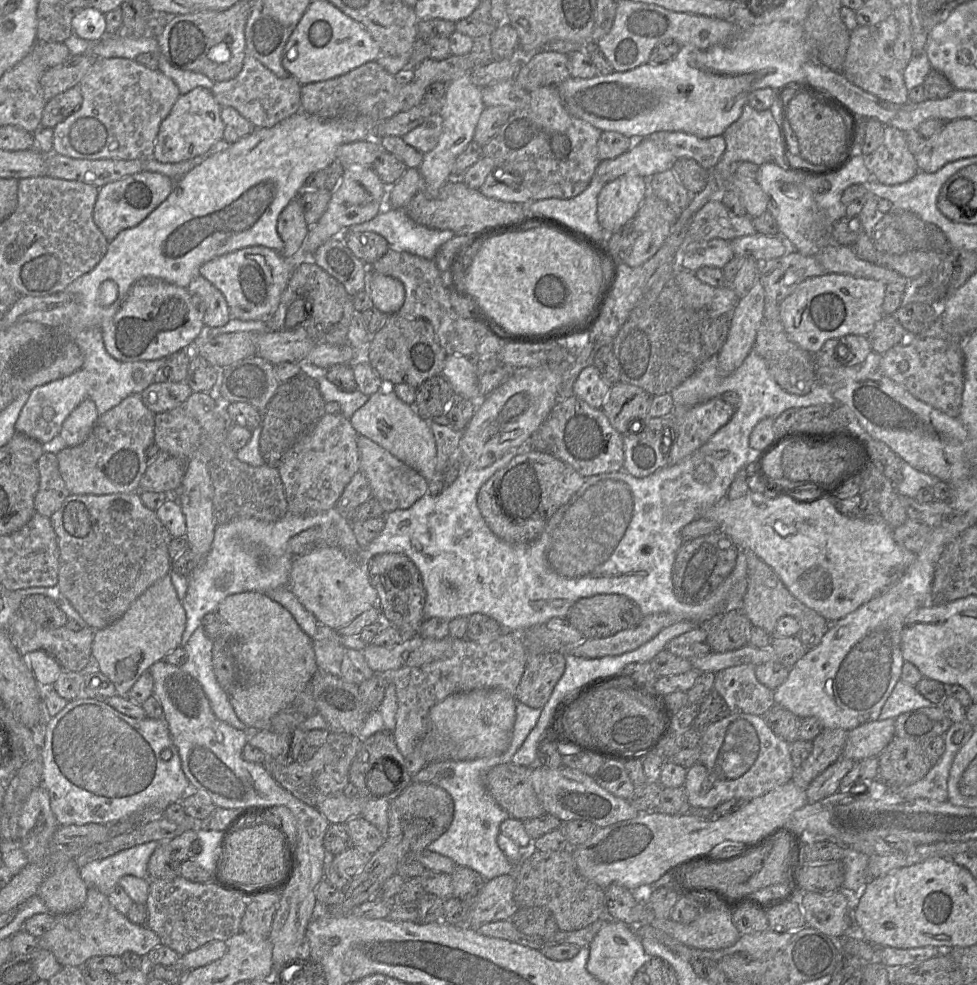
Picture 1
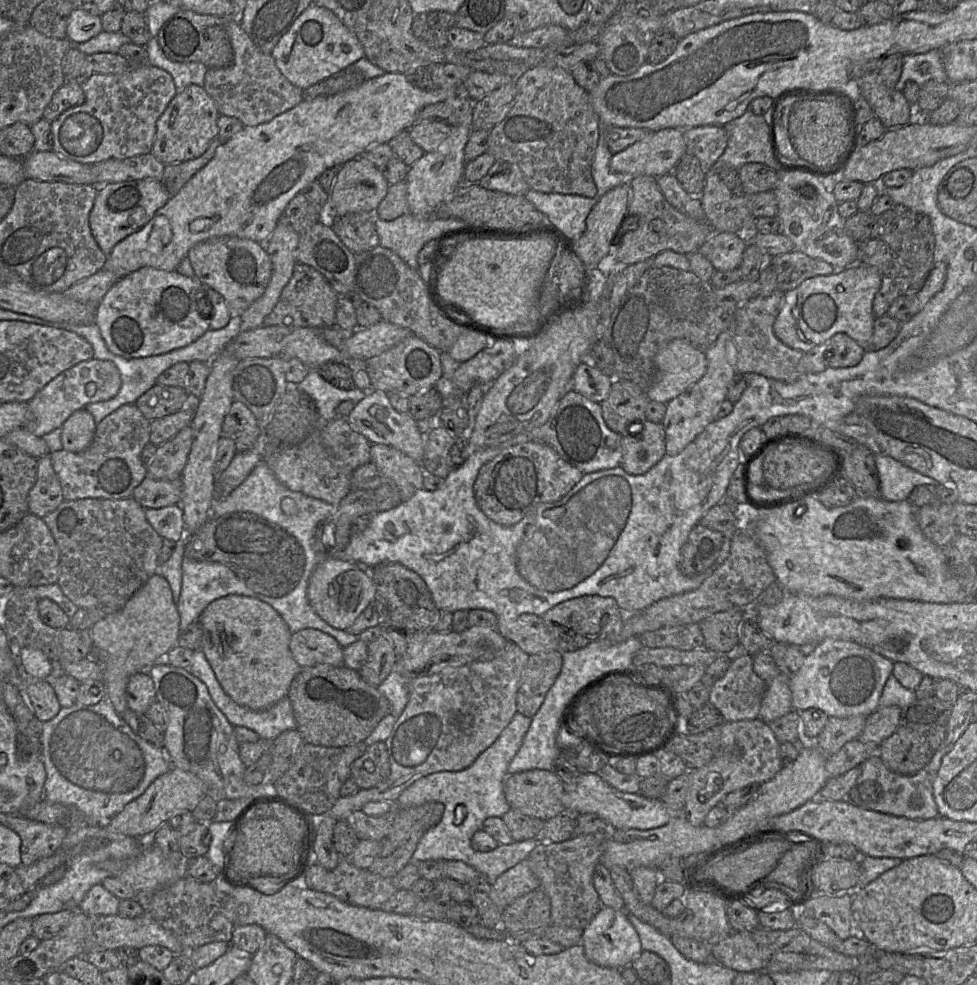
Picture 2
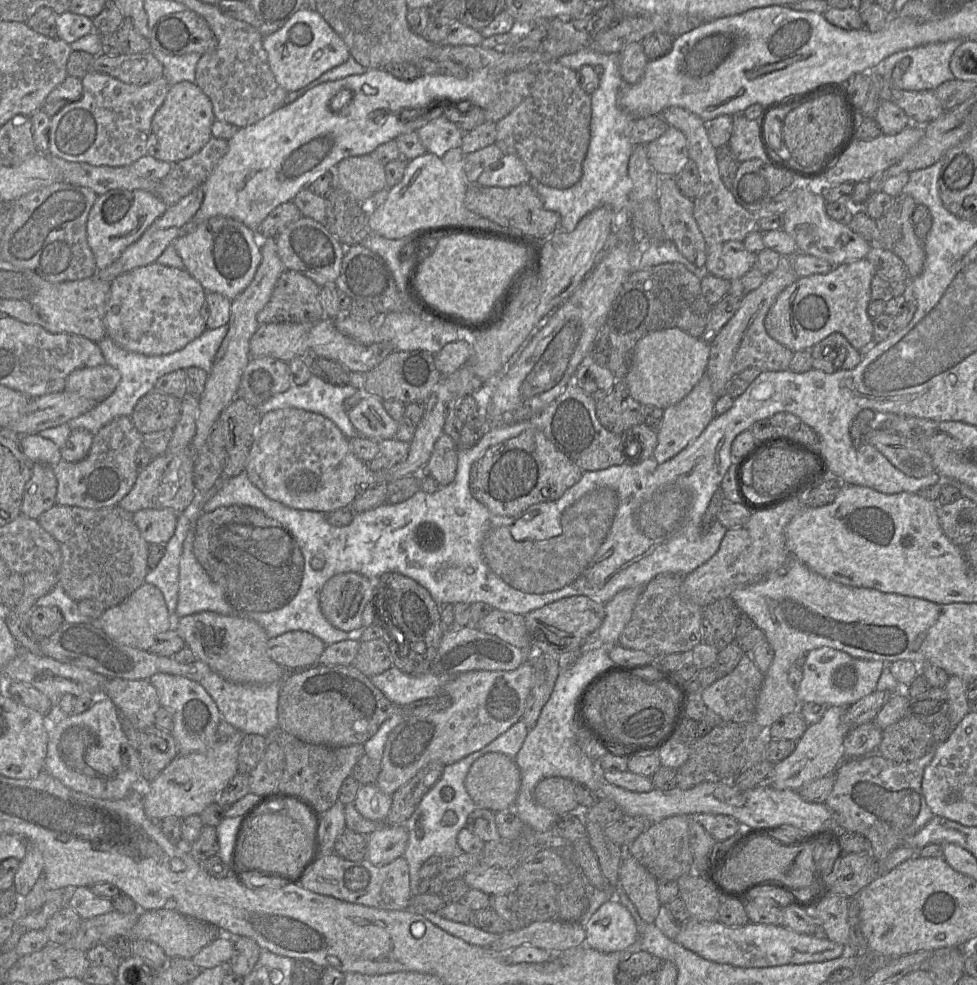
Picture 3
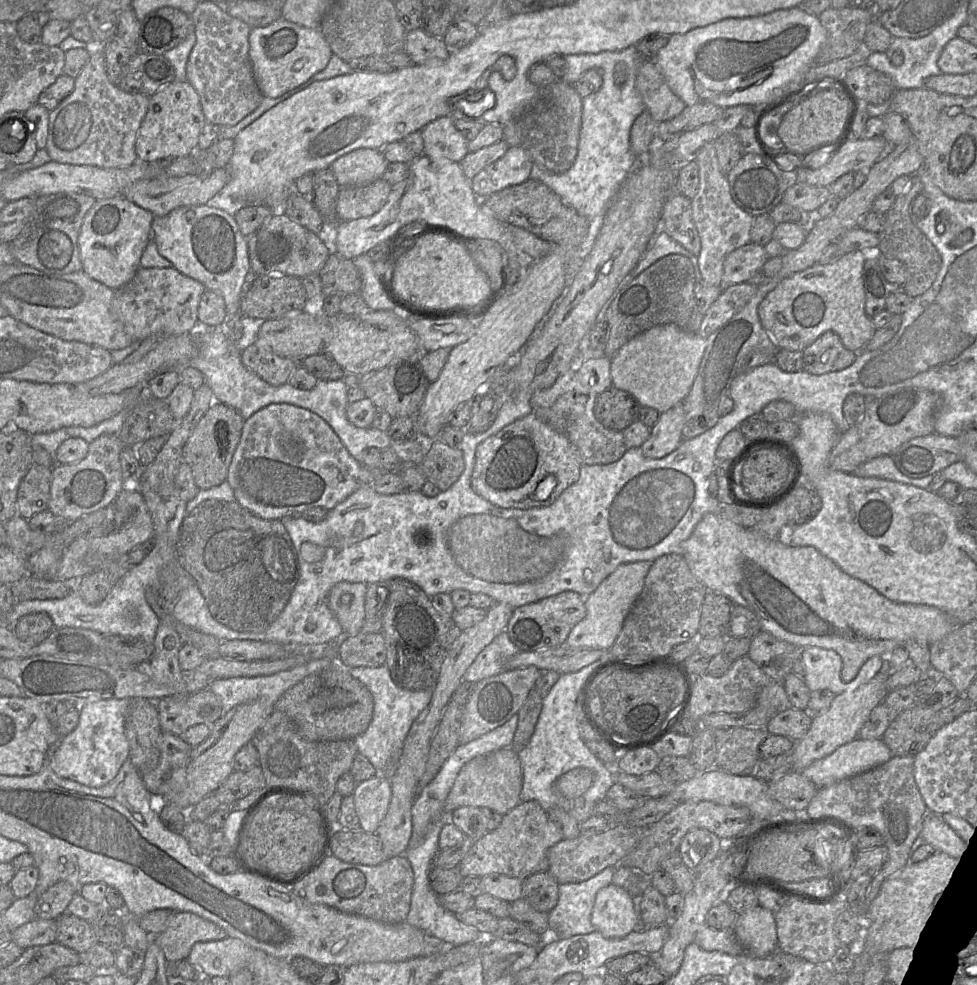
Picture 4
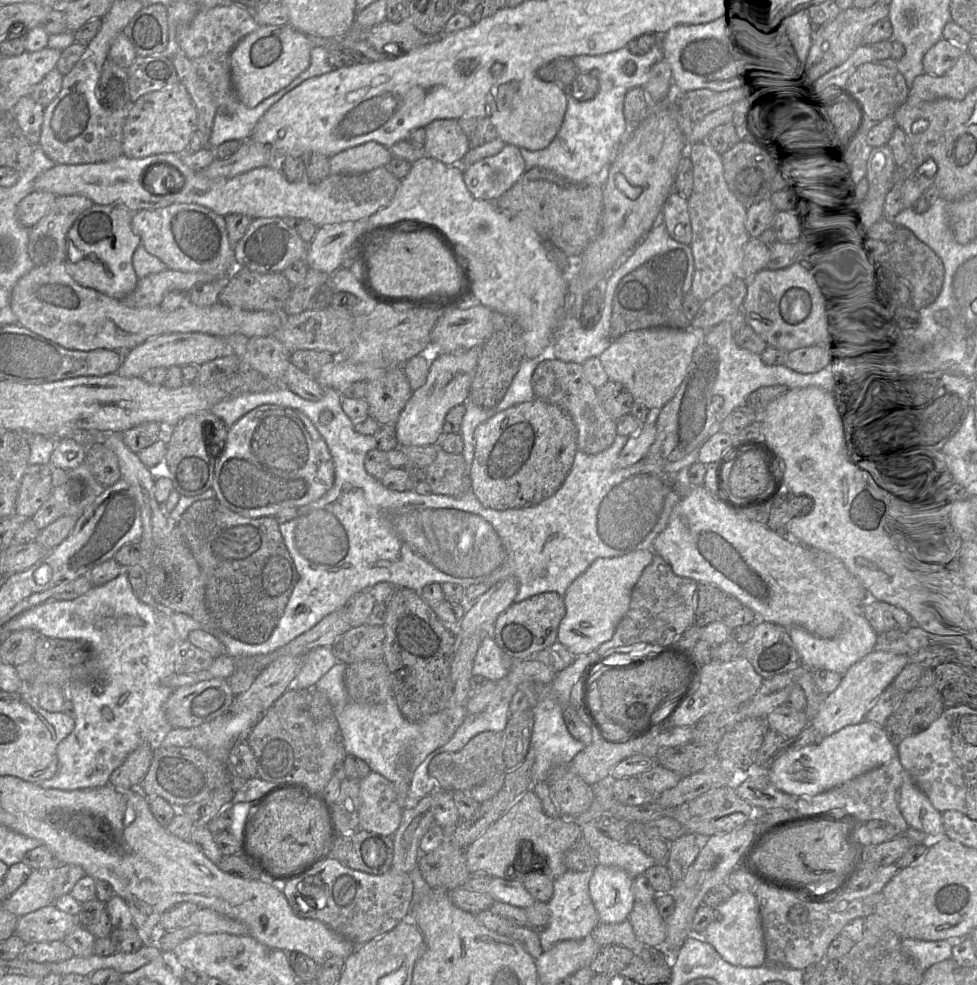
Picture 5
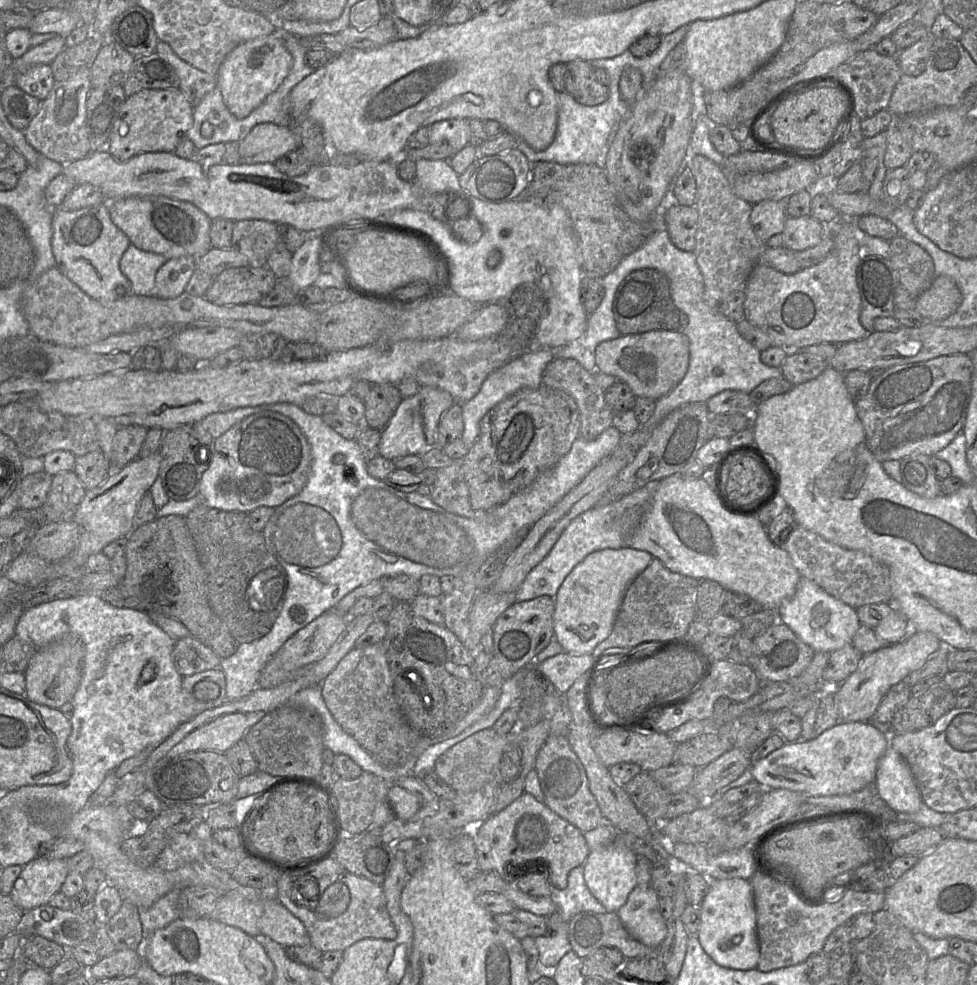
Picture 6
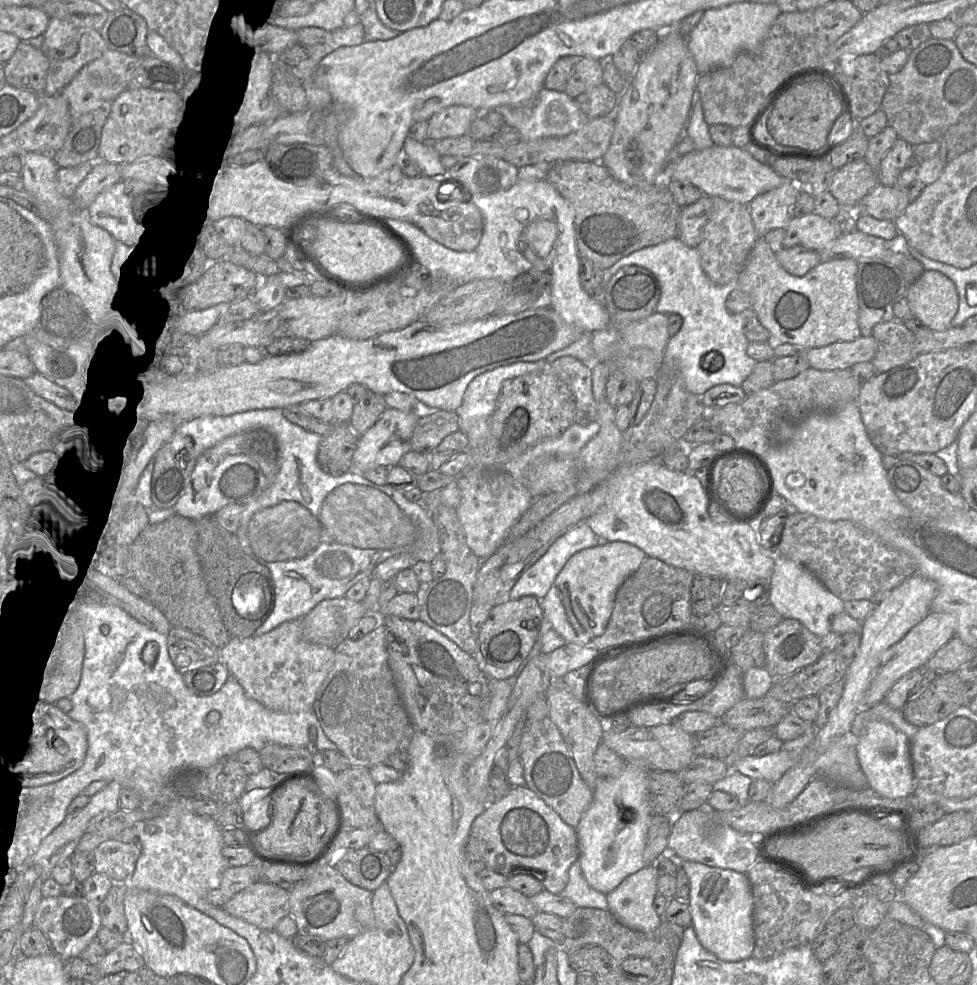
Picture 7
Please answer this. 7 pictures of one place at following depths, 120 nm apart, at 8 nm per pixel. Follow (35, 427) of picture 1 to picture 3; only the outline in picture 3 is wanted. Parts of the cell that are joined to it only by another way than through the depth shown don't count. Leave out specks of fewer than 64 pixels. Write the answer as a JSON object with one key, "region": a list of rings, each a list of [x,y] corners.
{"region":[[[107,363],[79,368],[67,377],[64,391],[77,393],[94,401],[102,401],[114,392],[120,380],[120,372]]]}

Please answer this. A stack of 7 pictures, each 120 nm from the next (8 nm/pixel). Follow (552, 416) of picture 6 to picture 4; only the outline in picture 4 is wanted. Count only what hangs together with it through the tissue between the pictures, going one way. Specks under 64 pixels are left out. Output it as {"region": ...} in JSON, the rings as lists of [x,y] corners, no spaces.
{"region":[[[532,412],[477,446],[471,485],[478,495],[500,508],[547,507],[579,479],[582,464],[574,445]]]}

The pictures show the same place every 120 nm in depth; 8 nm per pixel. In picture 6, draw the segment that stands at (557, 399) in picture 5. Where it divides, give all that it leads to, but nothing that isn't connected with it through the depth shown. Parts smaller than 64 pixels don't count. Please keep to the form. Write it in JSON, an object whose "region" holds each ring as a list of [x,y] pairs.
{"region":[[[554,358],[546,366],[542,375],[543,386],[560,390],[575,400],[580,419],[579,434],[585,440],[594,440],[611,427],[614,415],[614,411],[605,401],[604,391],[597,385],[593,373],[587,371],[574,359]]]}

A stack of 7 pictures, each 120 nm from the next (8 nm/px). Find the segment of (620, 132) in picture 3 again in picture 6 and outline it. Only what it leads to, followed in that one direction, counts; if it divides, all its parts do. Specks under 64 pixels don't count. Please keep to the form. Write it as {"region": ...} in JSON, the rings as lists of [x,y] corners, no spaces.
{"region":[[[689,25],[682,26],[674,32],[661,38],[658,48],[650,55],[635,57],[629,50],[613,57],[595,59],[590,62],[594,69],[602,68],[609,76],[609,98],[596,106],[579,104],[574,97],[567,92],[557,93],[557,129],[551,145],[542,151],[536,151],[524,140],[515,138],[515,148],[521,151],[530,164],[538,162],[556,162],[560,164],[601,164],[608,151],[608,147],[617,131],[620,123],[628,114],[628,105],[624,102],[619,89],[619,81],[622,71],[626,67],[640,70],[643,76],[644,86],[650,85],[661,72],[661,65],[667,55],[681,43],[687,33]]]}

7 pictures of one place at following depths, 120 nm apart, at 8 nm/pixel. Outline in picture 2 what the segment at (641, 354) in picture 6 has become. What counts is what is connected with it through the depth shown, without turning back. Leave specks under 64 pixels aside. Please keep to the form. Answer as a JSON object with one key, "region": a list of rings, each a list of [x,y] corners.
{"region":[[[674,339],[658,351],[655,366],[654,381],[645,394],[649,401],[667,404],[703,377],[706,353],[684,339]]]}

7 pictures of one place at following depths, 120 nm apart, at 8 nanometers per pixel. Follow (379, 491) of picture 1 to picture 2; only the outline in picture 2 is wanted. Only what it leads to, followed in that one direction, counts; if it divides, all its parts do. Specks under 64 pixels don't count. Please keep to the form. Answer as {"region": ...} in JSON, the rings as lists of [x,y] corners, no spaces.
{"region":[[[371,444],[370,456],[384,480],[398,487],[403,501],[423,488],[425,472],[420,463],[400,450],[385,444]]]}

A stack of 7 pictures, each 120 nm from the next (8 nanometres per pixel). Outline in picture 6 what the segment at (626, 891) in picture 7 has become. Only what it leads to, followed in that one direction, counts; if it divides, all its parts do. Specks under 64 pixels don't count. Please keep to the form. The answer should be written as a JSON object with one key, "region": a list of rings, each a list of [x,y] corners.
{"region":[[[636,885],[628,895],[626,902],[616,911],[629,934],[652,949],[659,949],[667,934],[667,921],[659,912],[658,899],[659,896],[651,886],[641,887]]]}

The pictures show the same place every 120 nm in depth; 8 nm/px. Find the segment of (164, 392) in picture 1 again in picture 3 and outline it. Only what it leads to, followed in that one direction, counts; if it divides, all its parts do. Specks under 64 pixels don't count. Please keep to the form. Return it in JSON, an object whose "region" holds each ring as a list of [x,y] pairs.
{"region":[[[153,388],[135,405],[131,420],[141,434],[174,429],[181,414],[181,399]]]}

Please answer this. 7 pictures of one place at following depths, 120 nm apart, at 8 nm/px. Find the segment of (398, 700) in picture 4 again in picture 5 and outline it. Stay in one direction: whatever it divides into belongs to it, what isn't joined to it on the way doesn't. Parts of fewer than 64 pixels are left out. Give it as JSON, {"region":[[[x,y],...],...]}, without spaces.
{"region":[[[338,662],[314,688],[324,693],[331,705],[346,754],[362,759],[372,772],[382,775],[393,784],[405,783],[407,776],[414,774],[432,752],[450,741],[468,715],[465,706],[457,706],[445,708],[418,723],[412,723],[401,714],[392,695],[385,702],[375,705],[355,703],[350,700],[343,681],[346,667],[347,664]]]}

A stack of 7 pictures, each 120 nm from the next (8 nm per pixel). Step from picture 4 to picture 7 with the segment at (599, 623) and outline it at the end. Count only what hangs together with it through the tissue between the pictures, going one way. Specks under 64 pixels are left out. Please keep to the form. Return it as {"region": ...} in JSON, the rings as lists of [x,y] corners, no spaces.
{"region":[[[622,541],[604,542],[576,552],[565,563],[541,600],[548,626],[566,643],[589,645],[604,632],[613,610],[617,590],[646,557],[640,548]]]}

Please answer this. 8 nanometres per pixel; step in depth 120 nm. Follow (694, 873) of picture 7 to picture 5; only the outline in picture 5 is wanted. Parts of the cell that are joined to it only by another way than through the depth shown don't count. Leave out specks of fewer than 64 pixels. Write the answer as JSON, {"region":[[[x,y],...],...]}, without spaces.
{"region":[[[736,891],[714,908],[716,918],[707,926],[703,937],[727,963],[739,967],[761,967],[766,951],[758,902],[752,892]]]}

